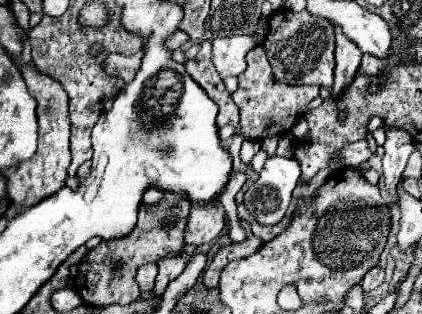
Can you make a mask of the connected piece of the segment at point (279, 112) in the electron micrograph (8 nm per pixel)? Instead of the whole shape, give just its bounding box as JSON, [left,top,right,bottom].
[233,45,319,139]

